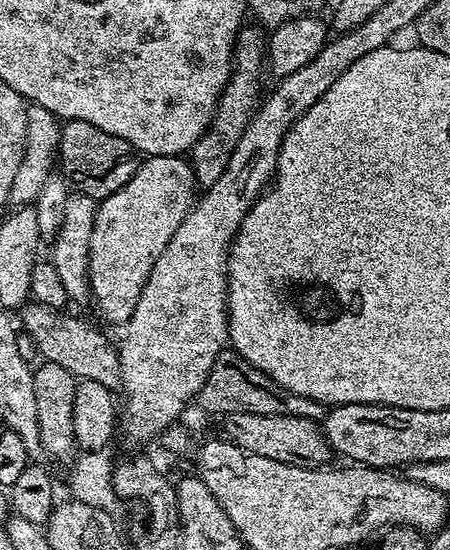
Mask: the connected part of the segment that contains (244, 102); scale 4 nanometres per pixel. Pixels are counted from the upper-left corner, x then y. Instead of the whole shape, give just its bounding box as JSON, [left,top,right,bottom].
[188,24,268,187]

